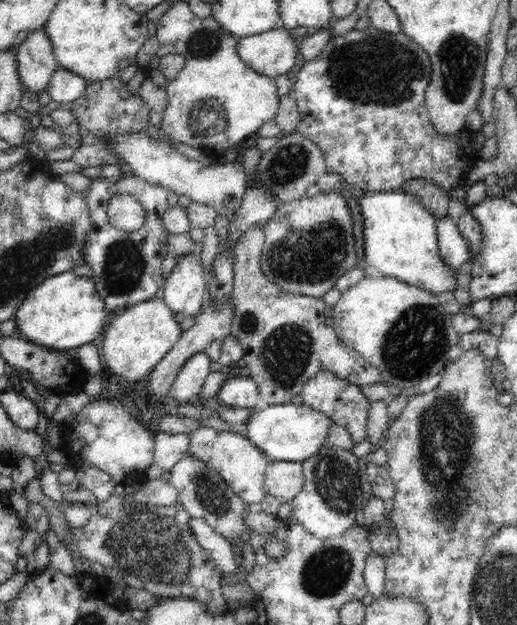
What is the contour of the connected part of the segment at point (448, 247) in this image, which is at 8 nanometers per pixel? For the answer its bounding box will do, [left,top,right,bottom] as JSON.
[436,216,472,276]

